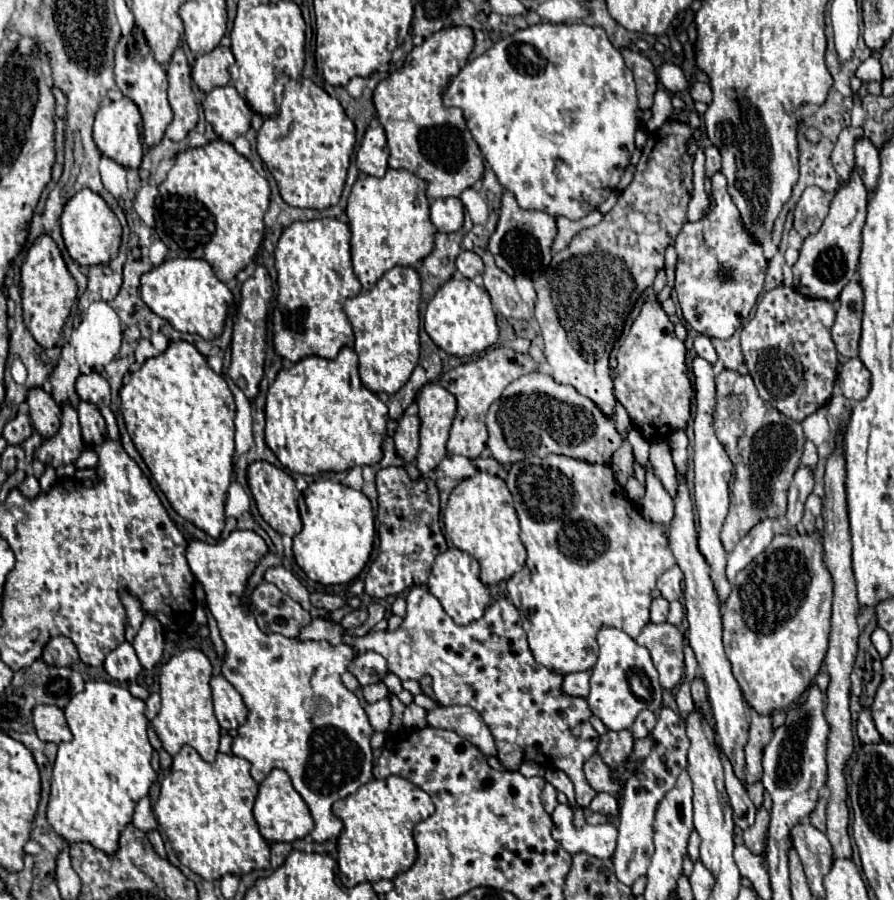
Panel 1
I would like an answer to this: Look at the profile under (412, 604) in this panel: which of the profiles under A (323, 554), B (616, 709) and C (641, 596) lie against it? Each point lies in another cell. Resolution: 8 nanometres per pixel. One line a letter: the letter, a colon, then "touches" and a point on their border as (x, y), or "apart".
A: apart
B: touches (589, 706)
C: touches (527, 640)

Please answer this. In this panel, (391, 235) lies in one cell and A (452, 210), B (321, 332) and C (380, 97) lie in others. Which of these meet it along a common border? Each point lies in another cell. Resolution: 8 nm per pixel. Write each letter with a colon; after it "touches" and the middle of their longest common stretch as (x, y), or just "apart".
A: touches (430, 219)
B: touches (351, 258)
C: touches (417, 177)

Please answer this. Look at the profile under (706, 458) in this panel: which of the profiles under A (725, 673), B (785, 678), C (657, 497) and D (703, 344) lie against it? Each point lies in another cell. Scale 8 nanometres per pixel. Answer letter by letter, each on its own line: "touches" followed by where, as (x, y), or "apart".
A: touches (699, 550)
B: touches (728, 595)
C: apart
D: touches (706, 360)

